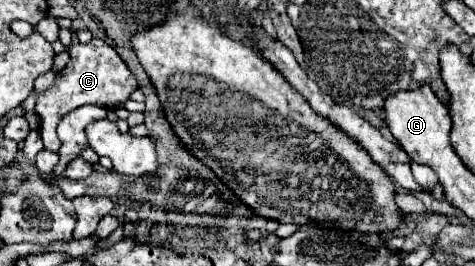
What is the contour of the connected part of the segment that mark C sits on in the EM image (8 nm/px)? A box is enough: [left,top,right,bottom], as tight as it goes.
[36,38,140,152]

